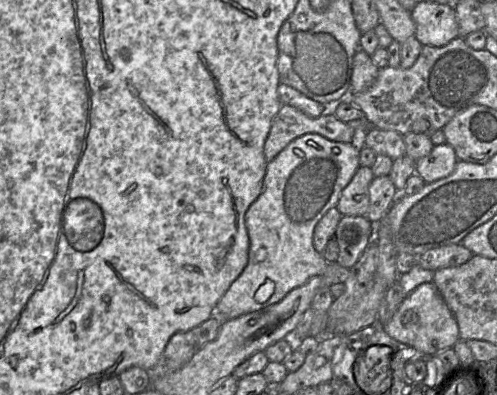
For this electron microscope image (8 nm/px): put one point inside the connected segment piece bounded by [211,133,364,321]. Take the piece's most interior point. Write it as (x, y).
(302, 182)

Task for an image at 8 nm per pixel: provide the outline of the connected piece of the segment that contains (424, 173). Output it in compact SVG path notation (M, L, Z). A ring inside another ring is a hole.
M448 143L434 145L431 152L415 162L417 173L426 184L449 176L458 161L455 151Z

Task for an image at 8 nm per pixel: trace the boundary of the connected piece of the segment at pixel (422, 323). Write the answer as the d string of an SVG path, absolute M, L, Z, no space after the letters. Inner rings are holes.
M432 282L420 284L406 295L393 317L382 328L398 342L427 355L453 348L460 339L457 321Z

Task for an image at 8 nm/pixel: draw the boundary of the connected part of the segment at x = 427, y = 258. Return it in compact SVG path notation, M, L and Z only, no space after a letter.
M461 243L430 249L416 257L416 264L430 271L466 263L473 253Z

